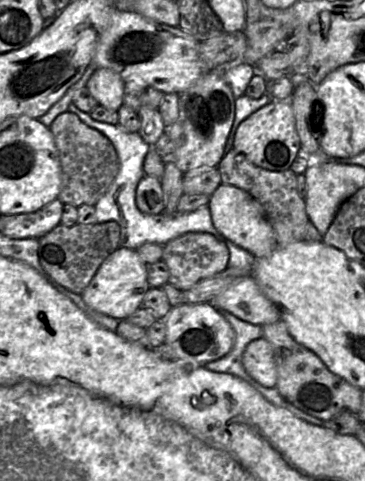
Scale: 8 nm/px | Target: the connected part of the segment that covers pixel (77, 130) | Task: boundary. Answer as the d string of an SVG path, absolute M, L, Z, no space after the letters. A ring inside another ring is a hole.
M74 113L59 114L51 126L61 164L61 190L58 199L63 204L95 205L108 191L120 170L120 160L113 143L101 132L86 125Z

